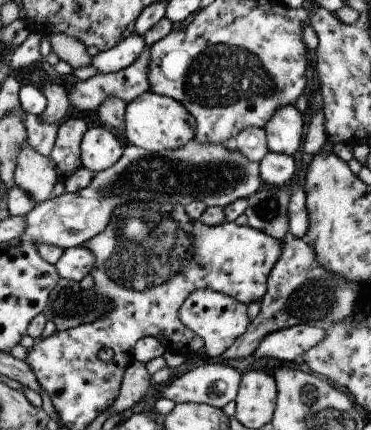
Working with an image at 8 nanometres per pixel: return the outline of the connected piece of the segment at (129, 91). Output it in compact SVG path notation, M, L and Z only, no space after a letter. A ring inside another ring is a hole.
M145 49L137 57L137 60L126 69L120 70L118 73L97 73L95 76L87 80L75 80L73 86L68 90L68 100L71 106L75 106L77 110L83 112L96 112L108 98L118 98L126 104L129 104L135 97L150 91L148 81L148 68L150 63L150 50Z

